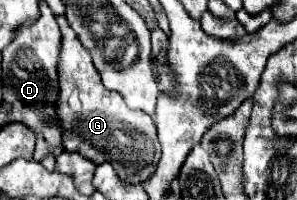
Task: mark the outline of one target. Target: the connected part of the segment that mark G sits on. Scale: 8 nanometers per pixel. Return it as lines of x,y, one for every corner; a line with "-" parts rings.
63,16
57,18
61,34
63,34
63,48
61,48
61,56
59,56
59,82
61,82
61,90
59,90
59,118
63,124
63,146
69,152
79,152
85,158
89,158
95,164
103,164
109,162
113,164
117,176
127,182
127,184
139,184
145,182
151,174
155,174
155,166
159,164
161,158
161,146
155,134
155,122
149,114
143,114
141,110
131,110
125,106
123,98
117,92
107,90
101,84
99,72
93,66
91,54
81,46
77,34
69,28
67,20

